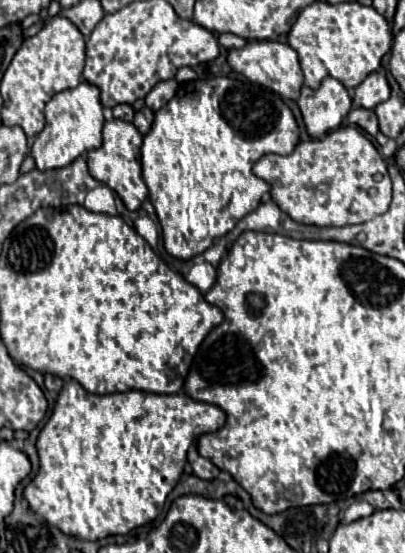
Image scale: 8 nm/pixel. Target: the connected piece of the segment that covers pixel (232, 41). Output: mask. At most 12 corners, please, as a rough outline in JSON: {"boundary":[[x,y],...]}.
{"boundary":[[221,34],[219,44],[227,50],[243,48],[245,38],[235,34]]}

